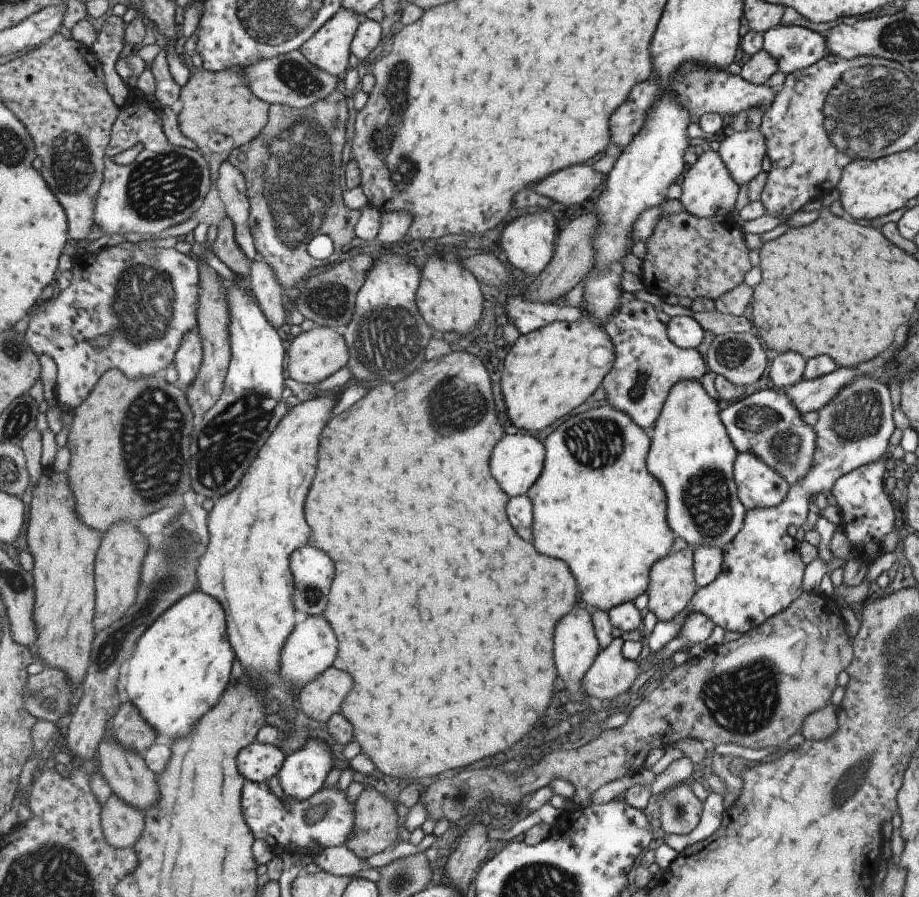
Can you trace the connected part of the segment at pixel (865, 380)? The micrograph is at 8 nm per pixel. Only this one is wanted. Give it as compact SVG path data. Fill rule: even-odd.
M868 374L857 377L843 387L818 413L818 420L813 425L816 432L816 447L813 453L813 464L810 471L796 485L789 485L785 498L776 506L766 509L748 509L745 513L739 532L727 543L722 551L722 563L719 574L713 582L695 591L686 608L702 612L714 626L723 630L732 630L741 634L749 632L761 625L769 617L776 615L793 602L801 593L802 576L805 565L801 562L798 552L798 541L789 536L785 529L789 524L799 527L806 517L809 504L818 492L825 494L840 476L875 462L883 453L889 450L887 440L893 434L895 425L892 421L893 406L890 401L889 389L883 382L872 379Z

